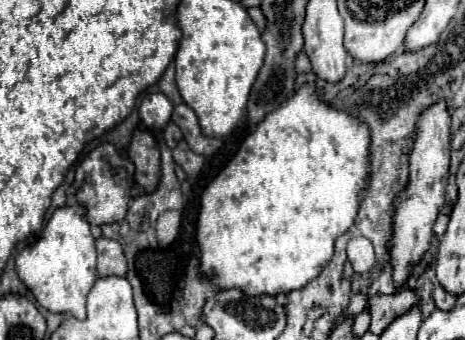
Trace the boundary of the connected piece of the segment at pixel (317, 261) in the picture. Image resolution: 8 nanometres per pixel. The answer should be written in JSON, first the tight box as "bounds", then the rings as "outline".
{"bounds":[197,83,371,295],"outline":[[[315,83],[301,85],[289,99],[285,99],[275,111],[267,113],[255,127],[255,131],[241,143],[239,151],[226,162],[219,175],[207,185],[207,189],[201,195],[201,211],[199,211],[199,223],[197,223],[197,243],[201,251],[201,273],[211,277],[215,287],[219,289],[231,289],[239,287],[241,291],[247,291],[247,295],[281,295],[289,293],[293,289],[305,287],[311,283],[331,261],[333,257],[333,245],[337,237],[349,231],[349,227],[355,221],[355,215],[359,211],[359,203],[365,195],[367,183],[369,183],[369,145],[371,145],[371,129],[365,121],[359,117],[353,117],[353,113],[345,109],[337,109],[333,103],[327,103],[323,99],[321,87]]]}

